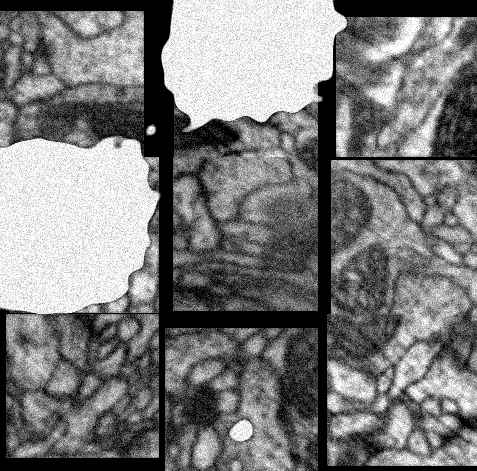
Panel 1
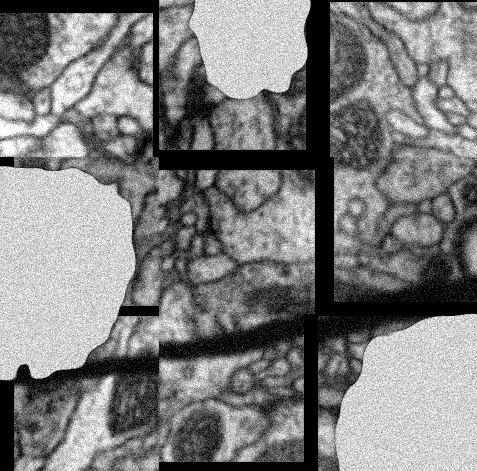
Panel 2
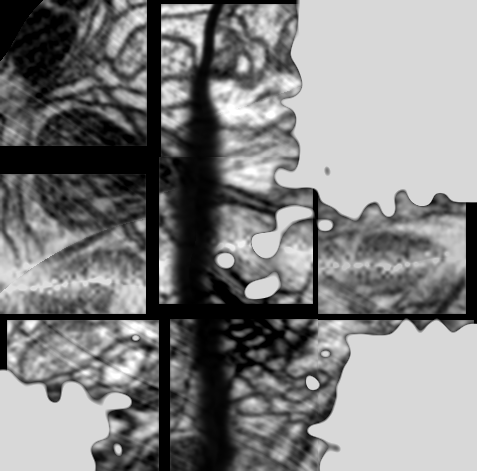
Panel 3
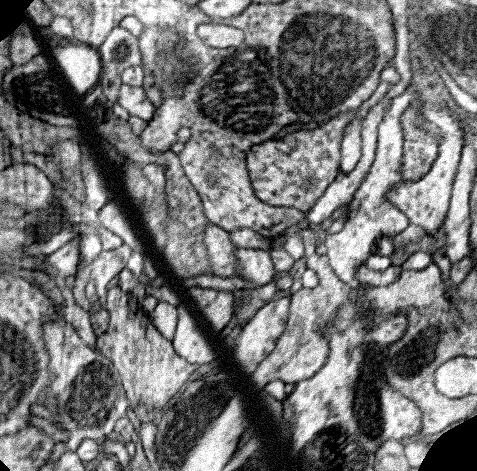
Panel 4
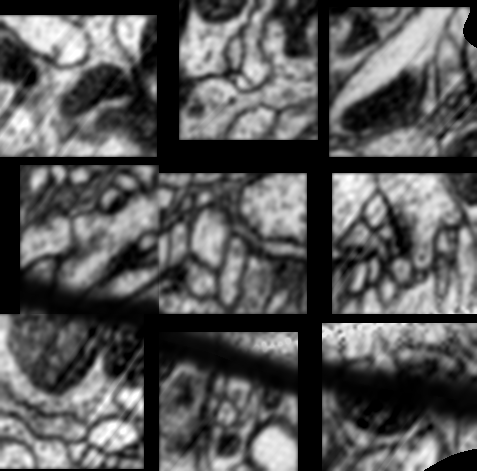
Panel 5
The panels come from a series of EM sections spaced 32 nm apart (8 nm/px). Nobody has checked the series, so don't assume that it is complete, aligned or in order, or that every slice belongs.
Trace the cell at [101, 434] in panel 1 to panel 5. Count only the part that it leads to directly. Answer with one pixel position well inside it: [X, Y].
[448, 241]

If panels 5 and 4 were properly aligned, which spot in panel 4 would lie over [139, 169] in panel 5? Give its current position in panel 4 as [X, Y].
[368, 276]

